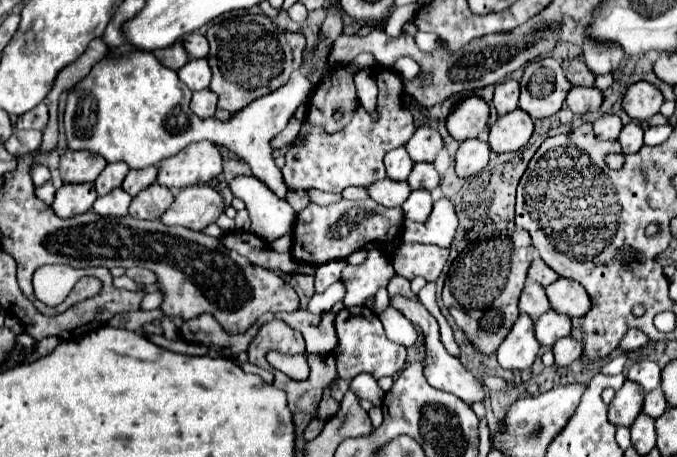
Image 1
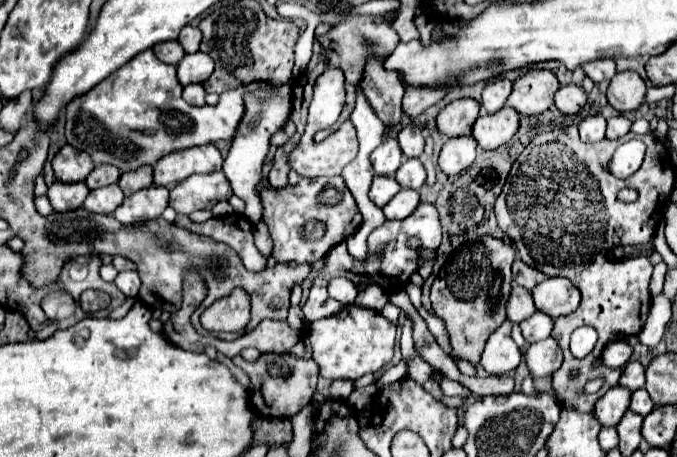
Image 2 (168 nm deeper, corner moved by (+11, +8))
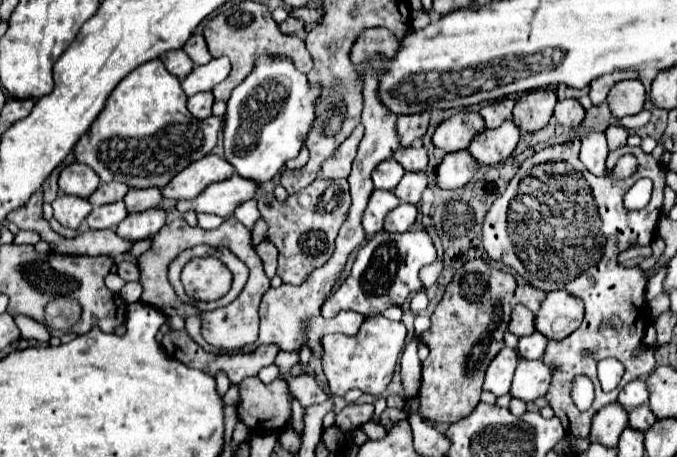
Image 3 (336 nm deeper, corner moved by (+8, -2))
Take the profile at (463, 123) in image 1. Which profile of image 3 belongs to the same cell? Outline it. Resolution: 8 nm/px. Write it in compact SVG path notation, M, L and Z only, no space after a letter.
M459 112L435 128L433 144L443 152L459 152L465 150L469 142L483 130L485 122L479 112Z

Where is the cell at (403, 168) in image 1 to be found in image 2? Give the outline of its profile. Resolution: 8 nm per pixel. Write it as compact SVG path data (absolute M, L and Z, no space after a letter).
M384 138L384 142L370 154L370 162L376 170L376 174L382 176L394 176L394 172L402 164L402 152L396 144L396 138Z

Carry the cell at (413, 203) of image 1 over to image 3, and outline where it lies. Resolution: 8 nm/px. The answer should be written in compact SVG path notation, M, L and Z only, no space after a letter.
M403 202L387 214L385 230L387 232L407 232L415 224L415 218L417 218L417 208Z

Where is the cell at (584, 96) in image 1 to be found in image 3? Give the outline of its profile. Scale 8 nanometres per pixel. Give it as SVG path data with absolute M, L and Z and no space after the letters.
M561 100L555 106L555 118L561 126L579 128L585 118L585 110L577 100Z

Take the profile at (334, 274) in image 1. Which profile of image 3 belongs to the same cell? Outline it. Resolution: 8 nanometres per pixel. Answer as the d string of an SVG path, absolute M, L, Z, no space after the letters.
M417 226L415 230L403 234L377 232L359 252L353 264L351 274L345 282L325 300L321 314L325 318L333 318L341 310L353 310L363 316L377 316L391 306L403 306L407 298L417 294L423 284L419 280L419 270L427 264L433 264L437 258L435 246L429 234Z

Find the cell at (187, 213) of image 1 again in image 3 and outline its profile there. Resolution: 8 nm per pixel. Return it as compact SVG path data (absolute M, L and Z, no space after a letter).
M235 174L231 176L231 180L223 180L217 182L215 186L209 186L195 202L177 202L177 210L179 212L195 210L195 212L207 212L207 214L217 214L227 218L233 216L239 204L255 198L259 190L261 184Z

